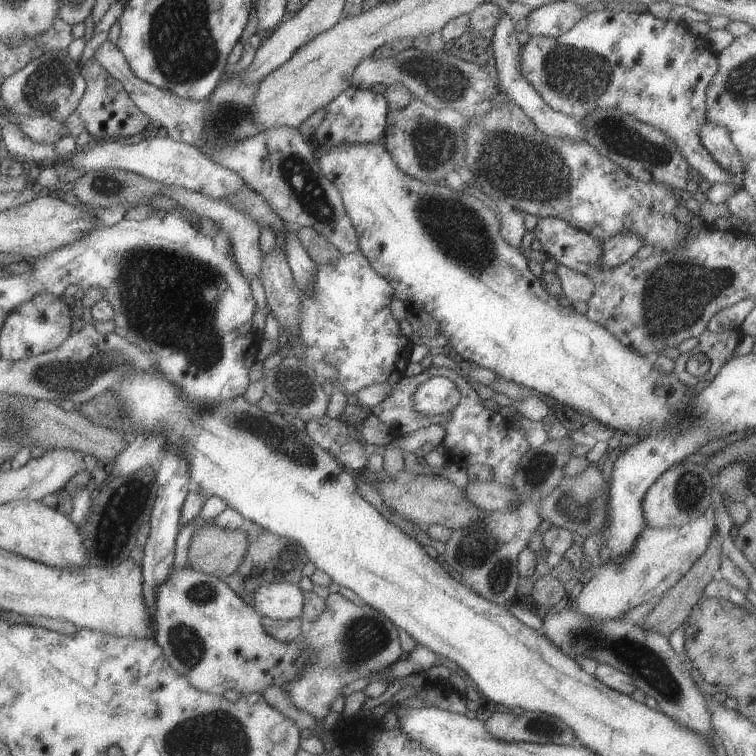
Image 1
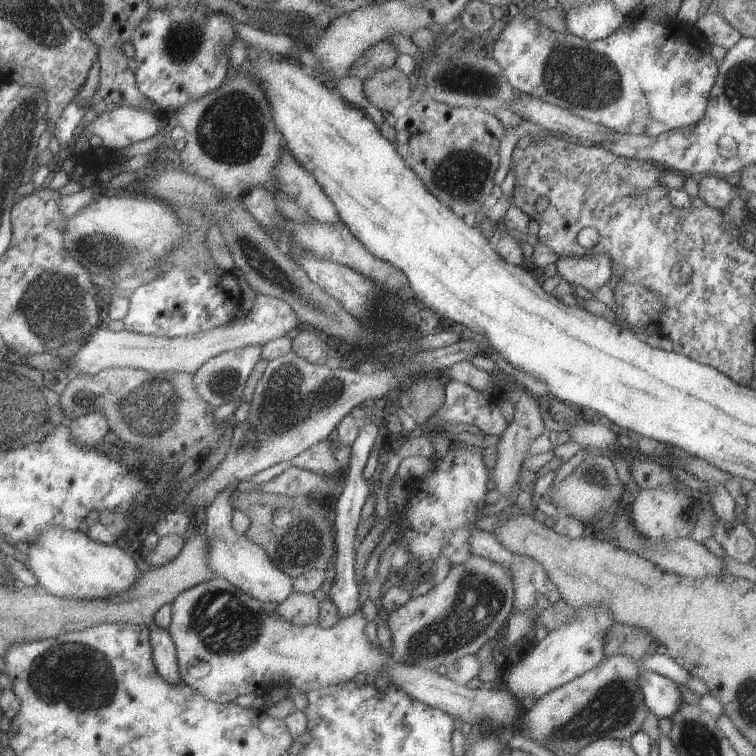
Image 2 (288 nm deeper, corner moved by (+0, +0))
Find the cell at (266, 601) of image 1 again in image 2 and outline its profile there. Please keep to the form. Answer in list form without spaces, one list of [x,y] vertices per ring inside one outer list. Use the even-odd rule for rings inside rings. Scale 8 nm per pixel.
[[[227,490],[219,492],[215,500],[205,508],[205,532],[209,538],[209,554],[207,554],[207,564],[213,570],[217,578],[227,580],[241,592],[249,594],[251,598],[259,602],[275,602],[277,606],[293,594],[293,578],[289,578],[285,572],[275,568],[271,558],[265,554],[265,550],[259,544],[251,544],[245,534],[237,534],[231,528],[231,496]]]

